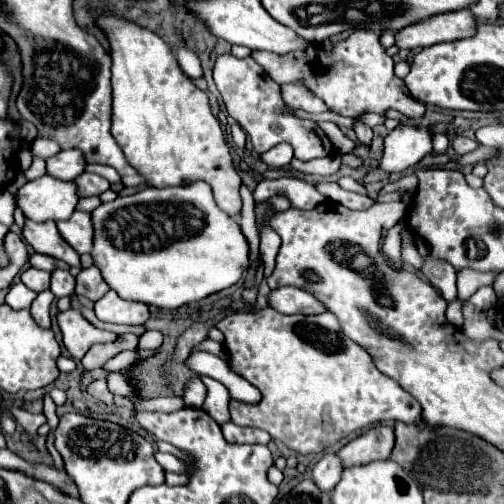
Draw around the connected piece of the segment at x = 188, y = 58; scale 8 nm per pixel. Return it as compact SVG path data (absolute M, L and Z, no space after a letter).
M174 47L176 59L182 67L182 71L189 78L200 78L203 75L201 61L196 57L196 51L188 51L188 47Z

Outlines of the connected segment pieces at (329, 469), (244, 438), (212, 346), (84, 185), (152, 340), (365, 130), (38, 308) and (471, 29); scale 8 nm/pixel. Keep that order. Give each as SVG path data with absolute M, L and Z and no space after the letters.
M326 453L312 469L314 481L322 491L332 491L342 477L342 463L336 453Z
M232 421L222 425L222 433L224 433L224 439L228 443L262 443L262 445L268 445L268 441L270 441L270 435L266 431L256 429L256 427L240 427Z
M206 339L206 341L202 341L200 345L196 345L194 349L202 349L202 351L208 351L208 353L214 353L214 355L218 355L218 357L222 357L224 361L228 361L228 355L226 355L226 351L224 351L224 347L220 345L220 343L216 343L216 341L212 341L212 339Z
M84 173L76 179L76 185L78 185L78 191L80 191L80 197L88 197L88 195L102 195L104 191L110 189L110 183L100 177L100 175L94 175L94 173Z
M148 330L139 339L139 349L157 349L163 343L164 336L160 331Z
M356 117L356 123L354 123L354 133L356 133L356 137L358 137L358 141L360 141L360 143L370 145L370 139L372 139L372 129L370 129L368 125L364 125L364 123L360 121L360 117Z
M47 289L36 297L36 301L32 303L32 307L30 307L30 313L32 313L32 319L36 319L36 323L38 325L42 325L42 327L50 327L50 315L48 315L48 311L50 311L50 306L55 296Z
M454 11L444 15L434 15L422 23L404 27L394 35L394 45L398 49L430 47L444 41L458 41L472 37L476 33L476 17L470 11Z

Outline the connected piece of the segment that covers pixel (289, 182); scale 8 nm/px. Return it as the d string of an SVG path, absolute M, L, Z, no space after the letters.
M278 177L278 179L264 179L254 189L254 201L260 203L272 195L286 195L296 209L314 209L318 205L318 197L324 197L318 193L314 185L308 185L300 179L290 177Z

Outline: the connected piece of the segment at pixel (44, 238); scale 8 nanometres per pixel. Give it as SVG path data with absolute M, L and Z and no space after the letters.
M26 219L24 227L22 227L22 235L24 235L26 243L34 247L36 253L44 253L44 255L62 259L72 267L80 265L80 255L76 251L72 251L72 247L68 247L68 243L60 237L54 221L36 223L32 219Z

